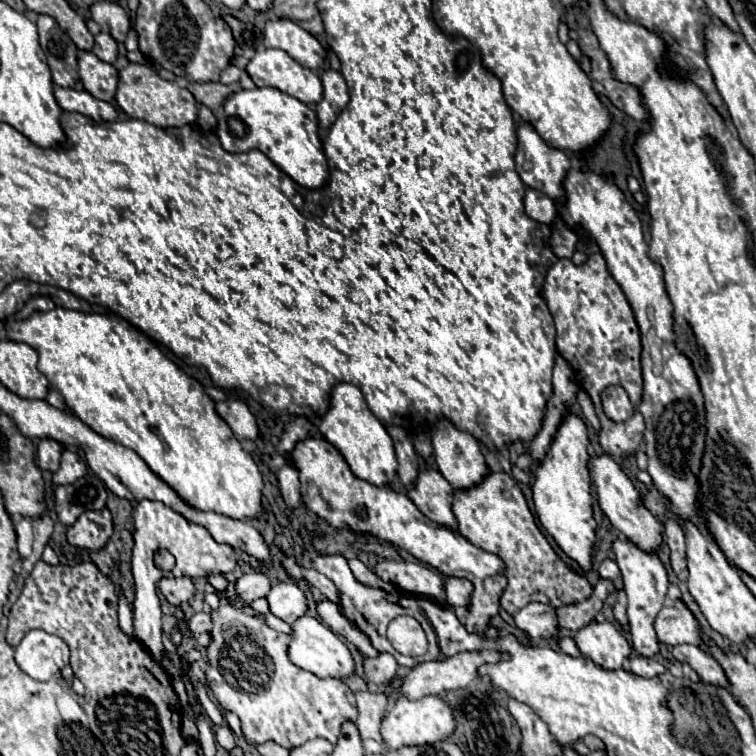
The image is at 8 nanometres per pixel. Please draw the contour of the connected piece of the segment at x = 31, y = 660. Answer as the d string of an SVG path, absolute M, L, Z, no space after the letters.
M30 630L16 646L16 664L30 678L46 682L68 664L70 650L64 640L44 630Z

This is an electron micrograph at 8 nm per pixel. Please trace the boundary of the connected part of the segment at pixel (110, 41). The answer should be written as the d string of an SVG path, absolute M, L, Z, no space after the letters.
M100 32L96 34L96 46L92 50L100 60L108 62L108 64L114 64L116 62L116 56L118 56L118 46L116 46L116 40L106 34L106 32Z

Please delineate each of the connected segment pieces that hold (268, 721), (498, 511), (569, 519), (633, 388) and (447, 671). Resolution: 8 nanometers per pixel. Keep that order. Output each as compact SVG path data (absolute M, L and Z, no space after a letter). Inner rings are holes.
M222 598L220 608L218 608L218 610L212 610L212 618L214 618L214 628L212 628L212 642L210 642L210 646L208 646L208 670L206 670L208 688L214 692L216 700L220 702L220 706L222 706L224 710L230 710L230 712L234 712L234 714L240 718L244 740L246 740L248 744L254 744L254 746L256 746L256 744L262 744L262 742L266 742L266 740L274 740L274 742L278 742L280 746L284 746L284 748L288 748L288 750L290 750L290 748L296 748L296 746L302 746L304 742L314 740L314 738L324 738L324 740L332 742L332 744L336 744L336 738L338 738L338 734L340 734L340 722L344 722L344 718L356 720L356 698L352 698L352 690L350 690L342 680L322 680L322 678L318 678L316 674L310 674L310 672L298 668L296 664L292 664L290 658L288 658L288 636L282 634L282 632L276 632L276 630L268 628L260 618L242 614L240 610L236 610L234 606L230 606L228 600Z
M490 472L478 486L456 490L452 510L458 520L458 532L466 540L504 560L508 586L500 596L500 606L508 614L516 614L530 602L544 602L552 608L560 608L590 598L590 582L582 574L572 572L552 550L536 526L518 482L508 474Z
M568 414L540 466L534 472L532 498L536 504L536 516L554 542L570 556L582 572L592 570L592 548L596 544L596 520L592 512L592 478L588 470L588 432L586 424L576 416Z
M600 252L590 254L584 266L576 266L568 258L560 258L546 274L544 300L556 324L556 348L560 356L574 368L578 384L588 392L594 402L596 414L600 418L600 446L610 456L634 454L642 442L644 418L638 412L642 398L642 370L640 370L640 330L636 326L632 308L610 276L606 260ZM620 384L626 388L634 414L626 422L614 422L604 414L600 394L606 386Z
M456 654L456 658L444 658L434 662L422 662L402 680L400 694L408 700L424 696L440 696L452 688L464 688L468 682L478 678L476 666L480 662L496 662L500 654Z

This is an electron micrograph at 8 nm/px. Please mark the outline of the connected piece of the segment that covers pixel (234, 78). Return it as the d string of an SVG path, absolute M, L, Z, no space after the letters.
M230 64L230 66L222 72L220 82L222 82L222 84L232 84L232 82L238 82L238 80L240 80L240 76L242 76L242 70L240 70L240 68L236 68L234 64Z

